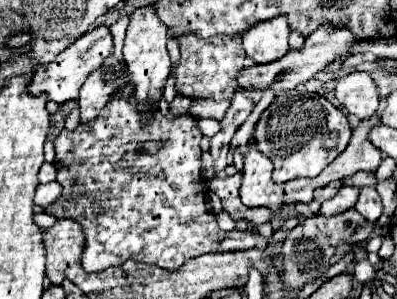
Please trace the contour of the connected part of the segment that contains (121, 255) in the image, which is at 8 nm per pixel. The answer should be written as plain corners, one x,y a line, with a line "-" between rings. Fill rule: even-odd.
130,82
124,86
122,96
112,98
104,110
90,122
80,124
76,130
62,130
54,140
56,158
54,166
58,168
56,182
62,184
60,198
46,206
44,212
54,218
70,218
76,220
84,230
84,252
82,252
82,268
90,274
98,274
110,266
122,266
126,260
156,264
164,270
178,270
186,260
208,254
208,252
236,252
258,248
264,250
268,240
258,232
222,232
216,224
216,216
208,210
208,188
206,178
200,172
200,128
196,118
182,114
160,114
156,104
142,102
142,106
132,104
130,98
134,94
134,86
-
144,114
152,114
150,120
144,122
-
158,140
164,146
156,154
144,154
144,142

